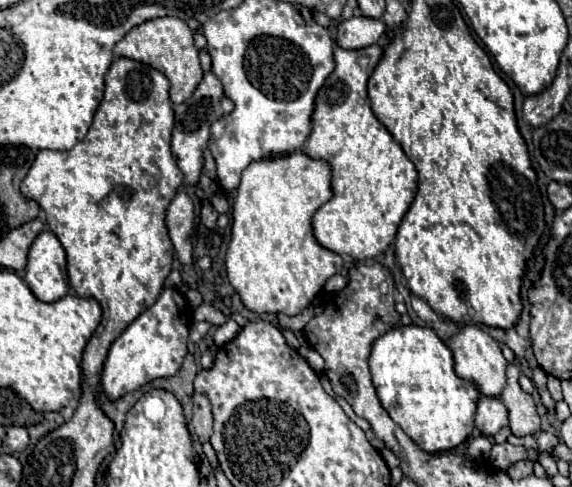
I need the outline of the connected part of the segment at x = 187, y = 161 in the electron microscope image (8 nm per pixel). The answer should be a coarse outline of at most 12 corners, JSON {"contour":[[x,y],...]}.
{"contour":[[212,72],[174,106],[172,156],[186,186],[198,182],[210,120],[230,114]]}

